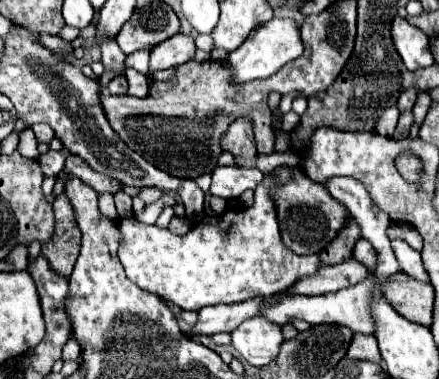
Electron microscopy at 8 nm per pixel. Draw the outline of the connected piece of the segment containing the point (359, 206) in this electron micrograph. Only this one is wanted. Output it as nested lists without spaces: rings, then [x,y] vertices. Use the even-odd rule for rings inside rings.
[[[333,176],[333,178],[325,180],[325,188],[327,188],[329,194],[331,194],[337,202],[341,202],[341,204],[351,212],[351,216],[357,220],[357,224],[359,224],[359,228],[361,228],[361,236],[363,236],[365,240],[369,240],[369,242],[377,248],[379,264],[377,264],[377,268],[375,268],[375,274],[377,274],[377,282],[379,282],[379,286],[381,286],[383,282],[387,282],[387,278],[389,278],[391,274],[399,272],[399,262],[397,262],[397,258],[395,258],[395,254],[393,254],[393,250],[391,250],[391,240],[387,238],[387,226],[391,224],[389,216],[387,216],[385,212],[381,212],[381,210],[373,204],[373,200],[369,198],[365,186],[363,186],[361,182],[357,182],[355,178]]]

